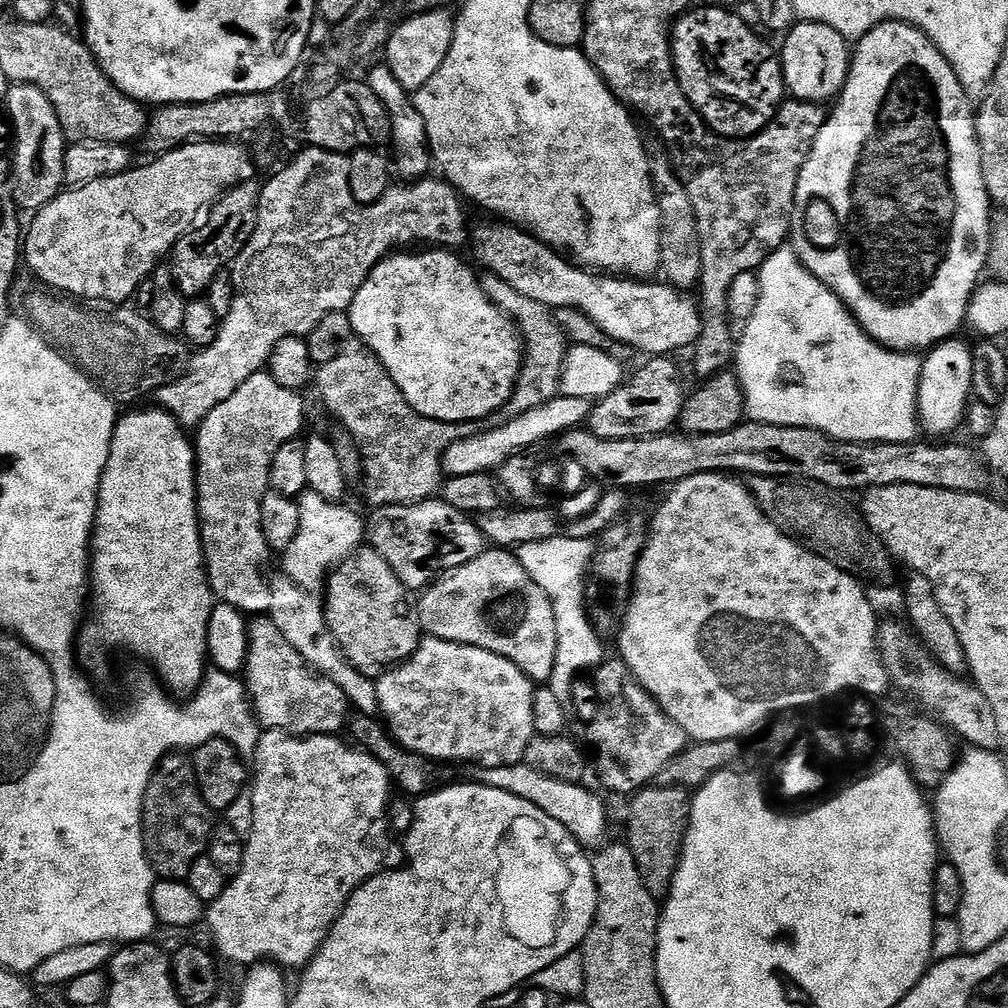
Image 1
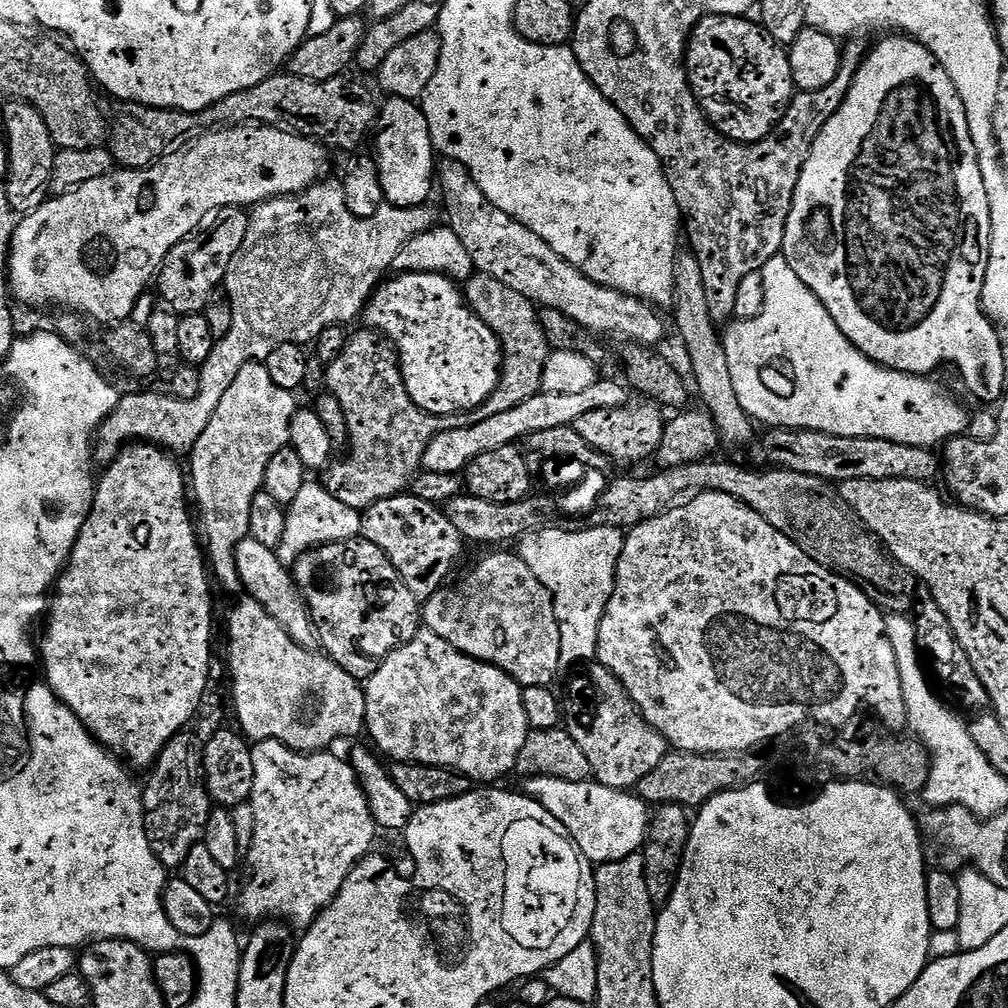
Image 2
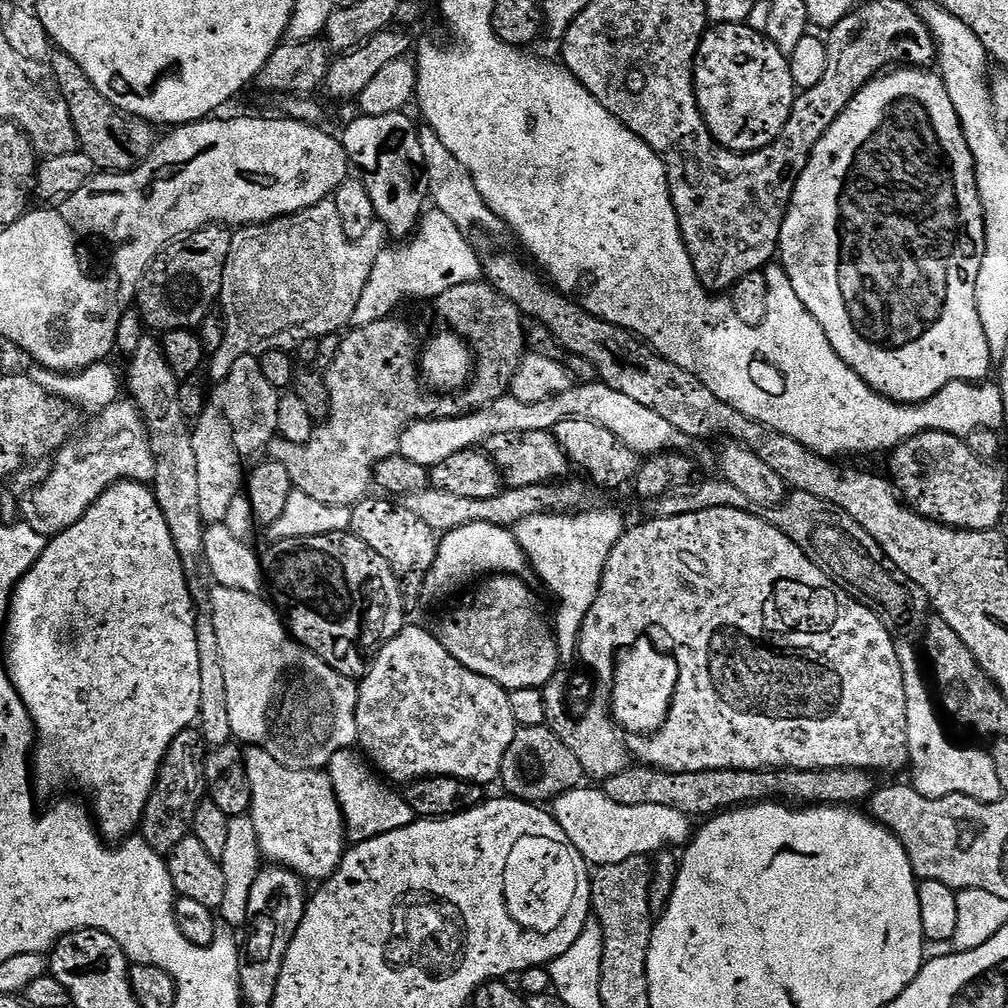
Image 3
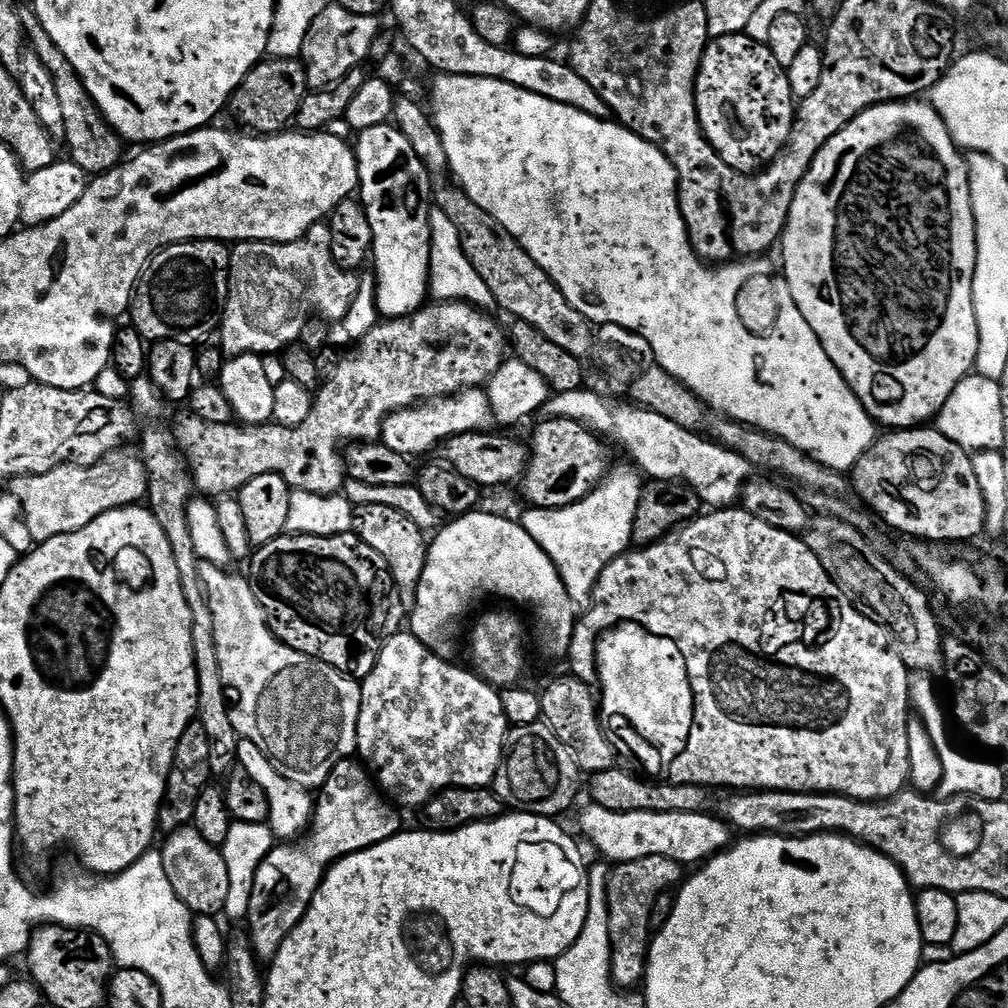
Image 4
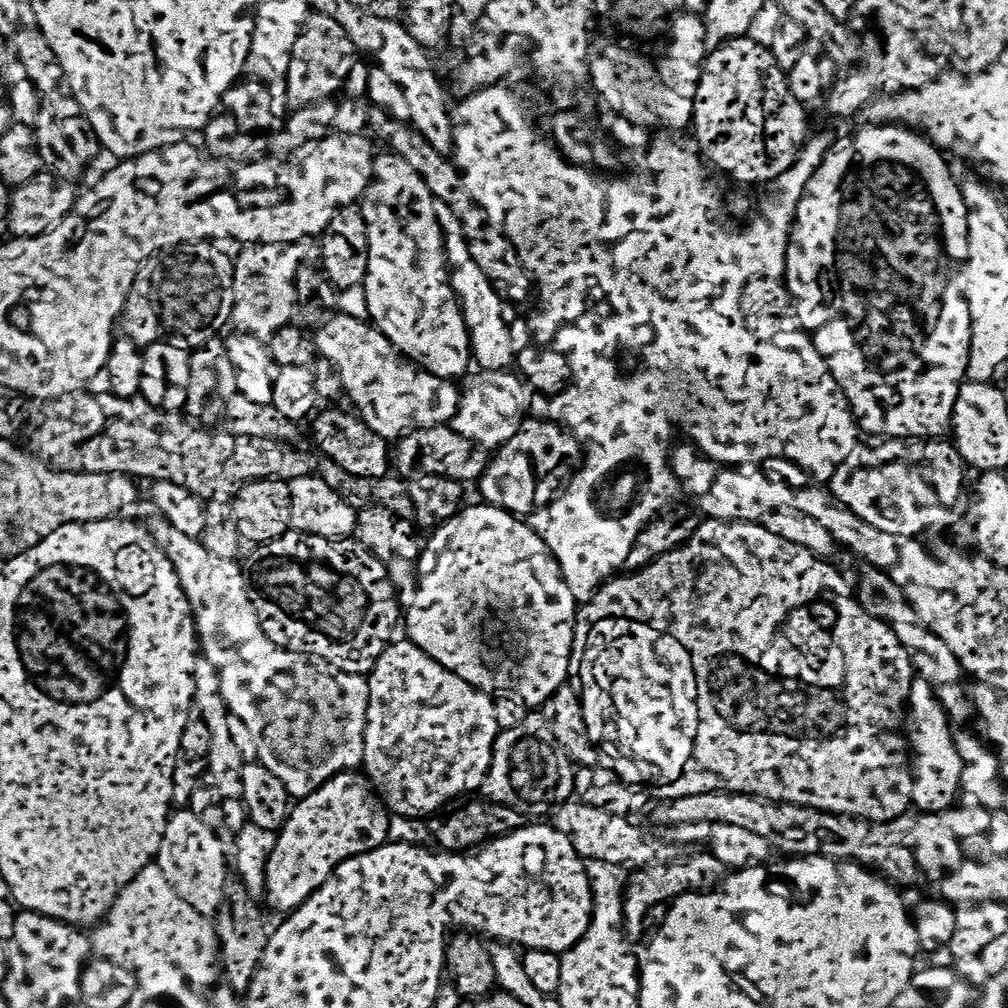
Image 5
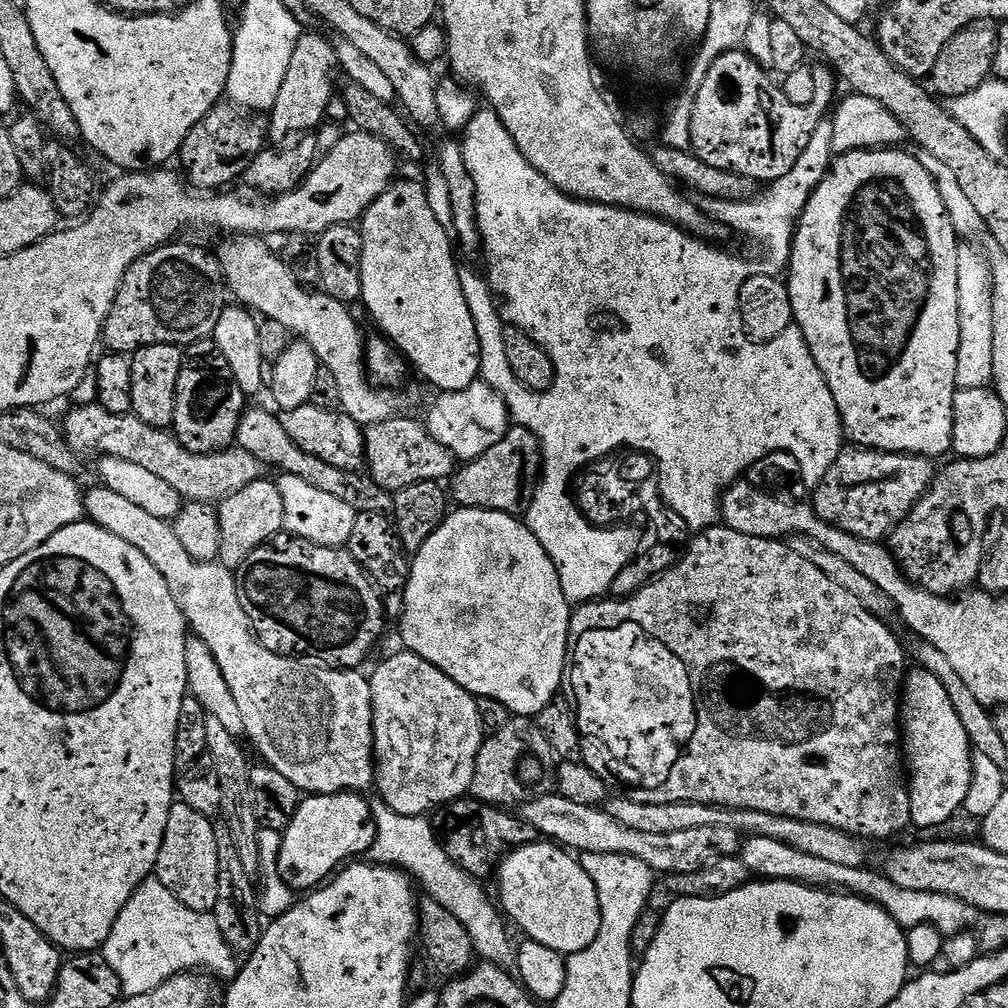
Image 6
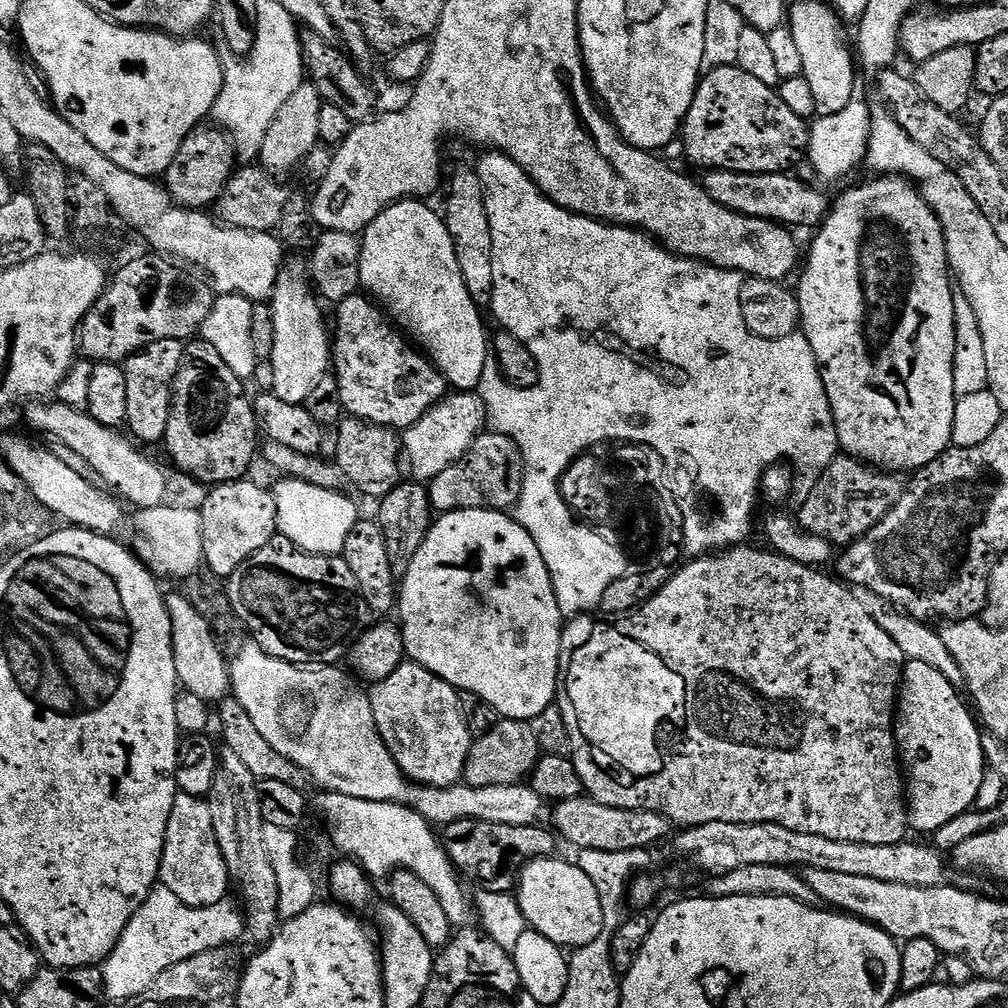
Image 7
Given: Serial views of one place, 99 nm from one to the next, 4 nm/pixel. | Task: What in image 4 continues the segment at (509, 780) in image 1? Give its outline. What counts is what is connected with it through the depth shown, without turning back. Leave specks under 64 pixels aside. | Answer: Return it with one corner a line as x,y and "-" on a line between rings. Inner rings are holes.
589,803
587,807
580,816
580,828
584,831
585,838
605,856
601,856
605,861
616,864
661,856
682,866
700,866
724,851
734,840
733,829
719,815
708,812
615,812
593,803

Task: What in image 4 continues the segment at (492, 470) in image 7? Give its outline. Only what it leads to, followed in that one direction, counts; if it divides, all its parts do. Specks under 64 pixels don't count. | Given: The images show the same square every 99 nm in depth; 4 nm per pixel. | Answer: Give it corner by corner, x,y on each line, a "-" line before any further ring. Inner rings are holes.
555,418
544,420
532,432
528,468
519,481
518,489
524,495
525,505
534,508
565,508
586,499
608,475
609,445
584,424

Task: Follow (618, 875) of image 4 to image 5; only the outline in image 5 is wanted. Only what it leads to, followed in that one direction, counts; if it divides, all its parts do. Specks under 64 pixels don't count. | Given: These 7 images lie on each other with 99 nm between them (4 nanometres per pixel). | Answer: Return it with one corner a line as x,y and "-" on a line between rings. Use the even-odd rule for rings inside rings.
696,850
693,856
681,858
672,864
649,864
646,868
637,868
627,877
624,885
624,933
629,941
636,939
644,932
644,923
648,920
648,911
659,904
671,905
673,900
691,892
710,892
726,879
726,869
714,854
707,850

